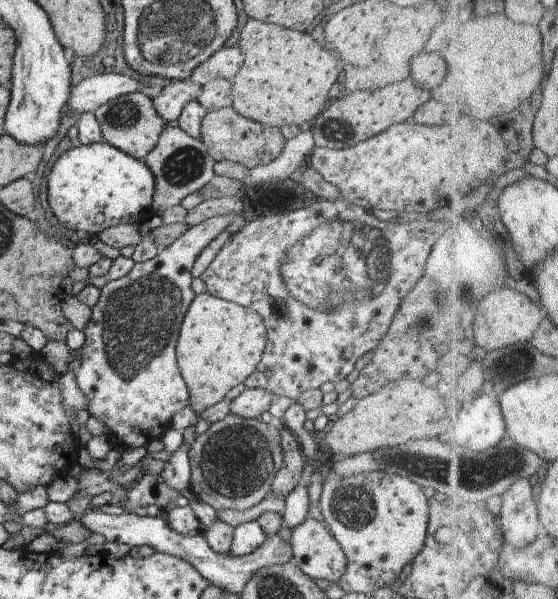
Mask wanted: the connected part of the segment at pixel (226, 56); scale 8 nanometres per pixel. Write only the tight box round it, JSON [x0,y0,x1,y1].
[189,44,243,87]

